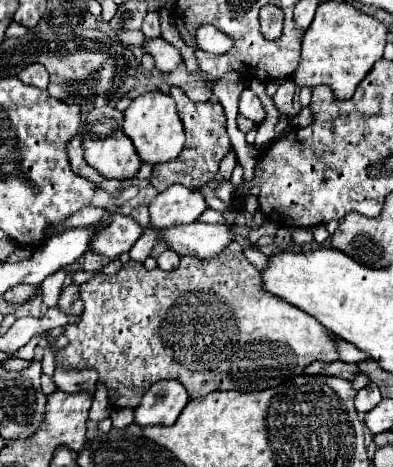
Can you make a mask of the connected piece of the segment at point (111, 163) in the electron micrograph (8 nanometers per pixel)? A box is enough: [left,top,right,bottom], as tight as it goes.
[81,106,143,180]

